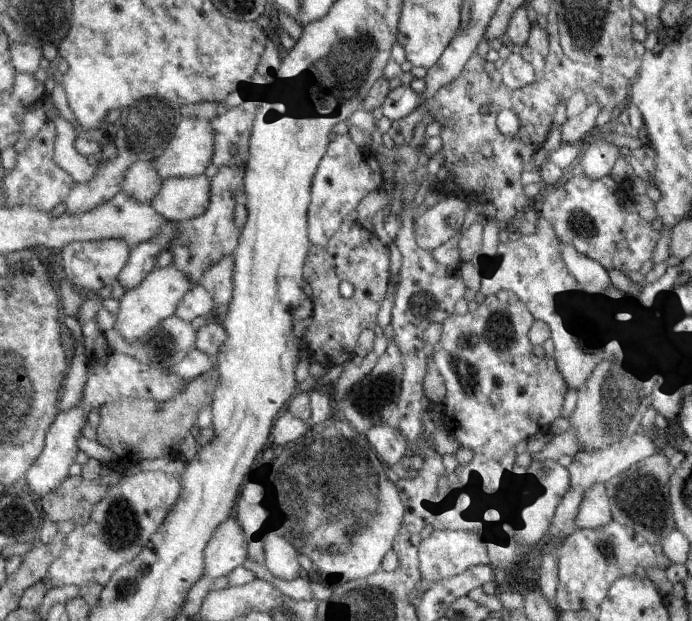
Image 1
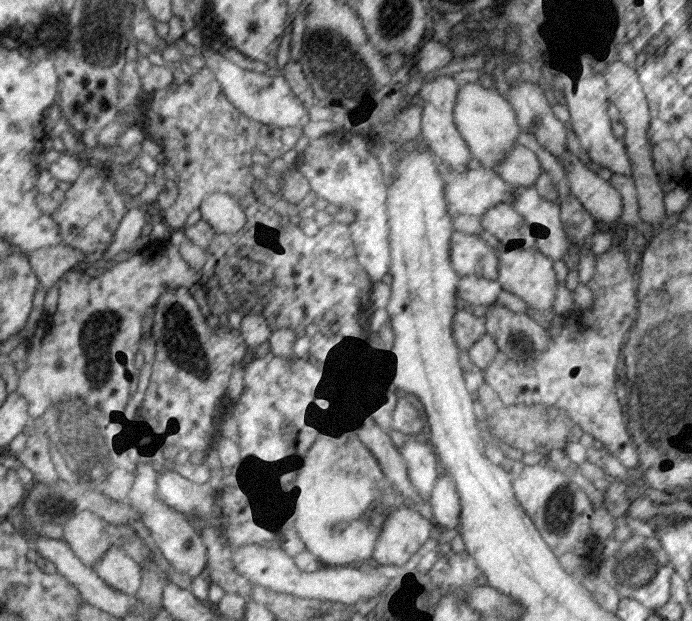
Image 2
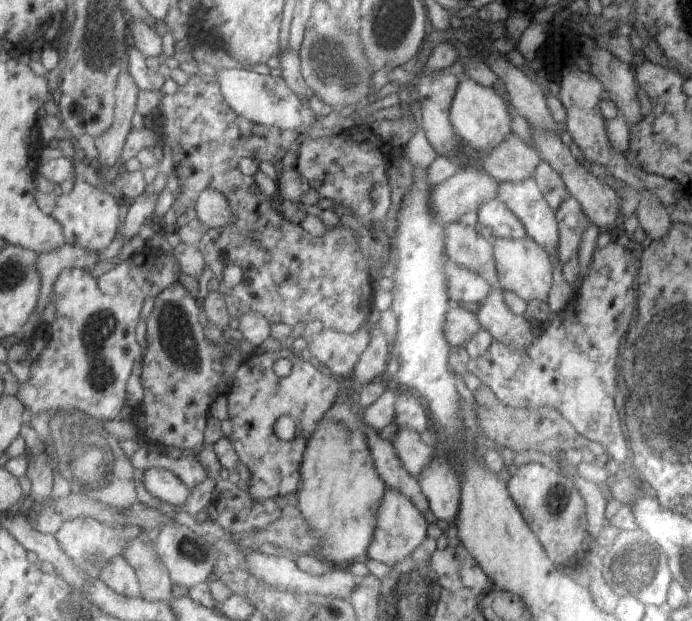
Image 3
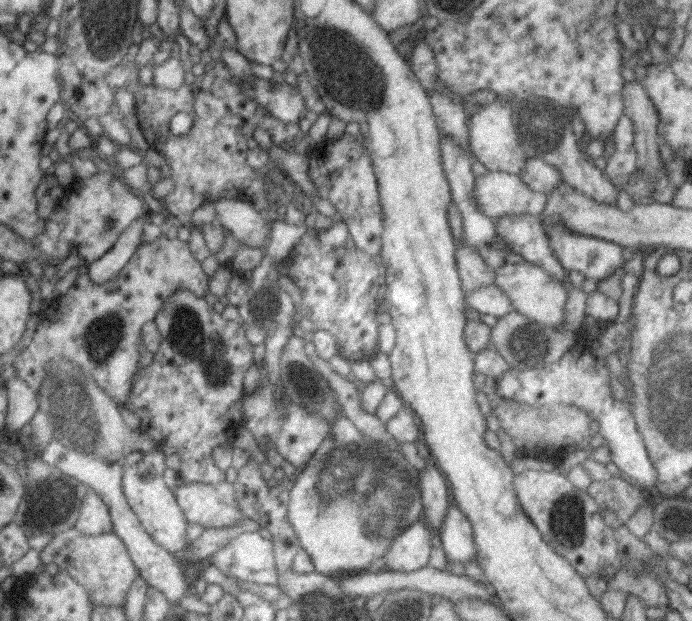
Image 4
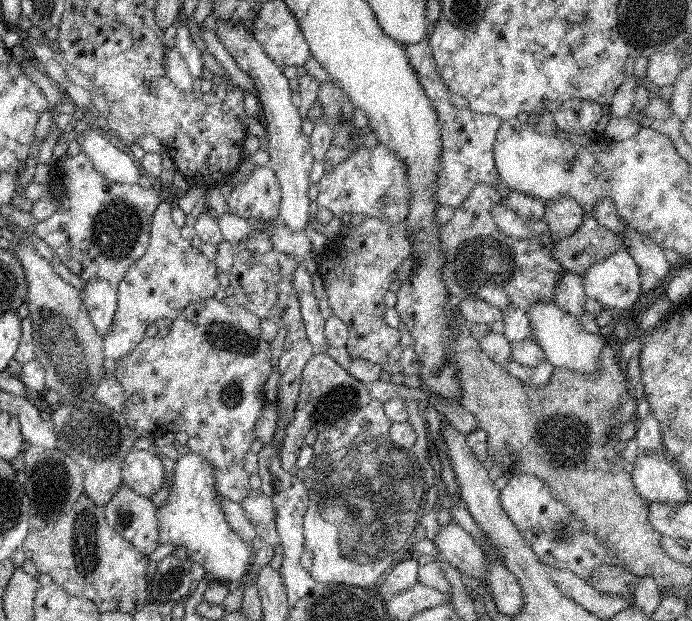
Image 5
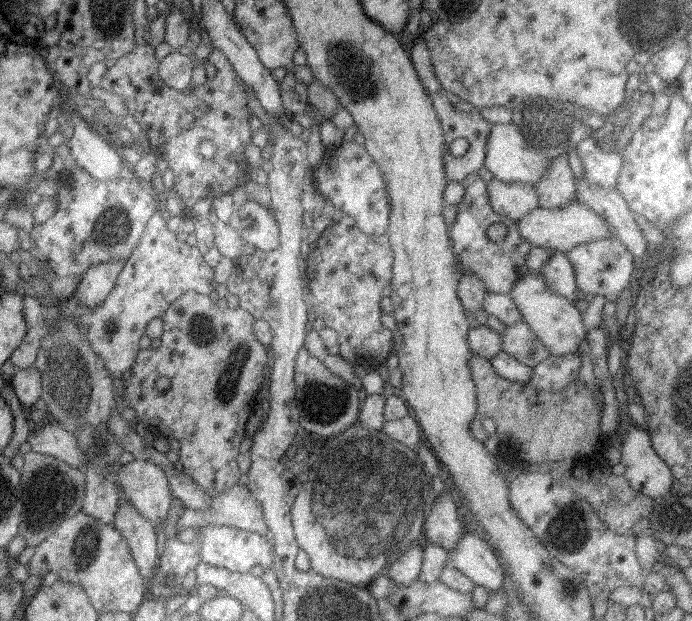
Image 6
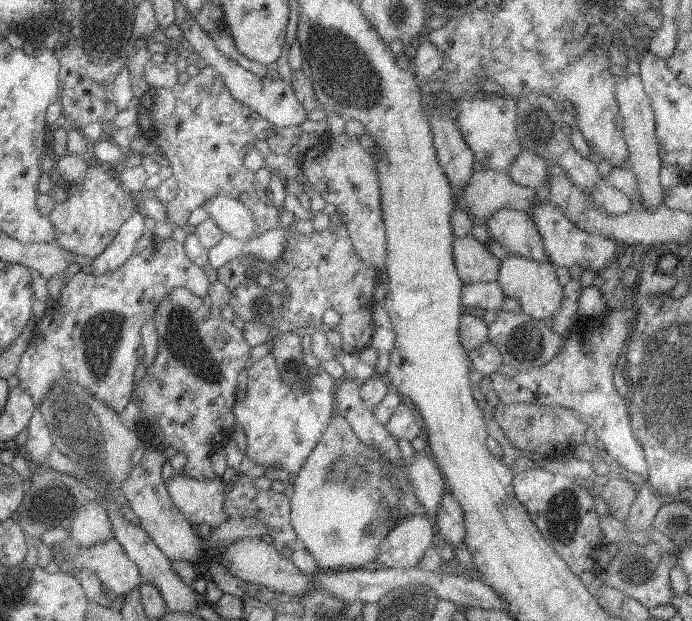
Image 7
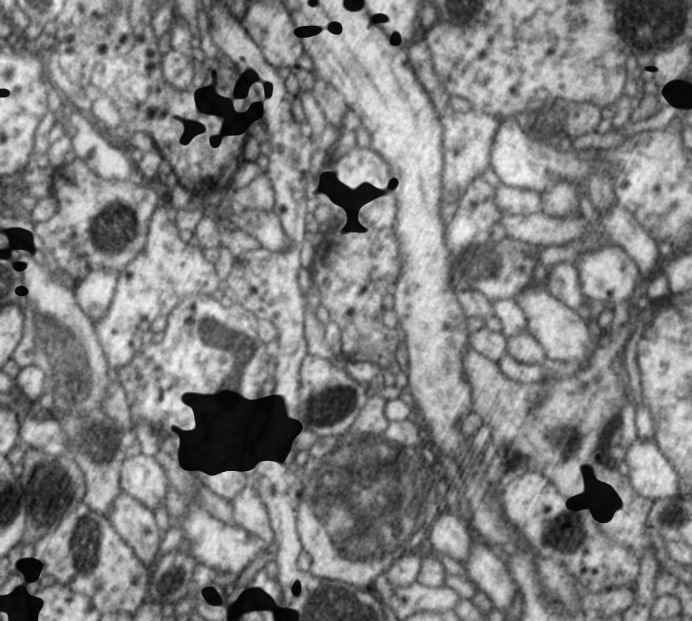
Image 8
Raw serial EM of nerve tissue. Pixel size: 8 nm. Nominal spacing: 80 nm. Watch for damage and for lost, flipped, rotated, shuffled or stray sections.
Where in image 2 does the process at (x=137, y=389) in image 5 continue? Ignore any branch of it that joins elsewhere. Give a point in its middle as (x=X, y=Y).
(x=184, y=407)

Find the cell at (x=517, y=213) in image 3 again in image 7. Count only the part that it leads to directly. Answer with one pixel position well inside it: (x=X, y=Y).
(x=567, y=246)

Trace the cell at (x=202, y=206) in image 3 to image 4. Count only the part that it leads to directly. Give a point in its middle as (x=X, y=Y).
(x=243, y=222)

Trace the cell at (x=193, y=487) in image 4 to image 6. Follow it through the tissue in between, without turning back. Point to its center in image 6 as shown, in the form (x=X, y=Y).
(x=237, y=508)

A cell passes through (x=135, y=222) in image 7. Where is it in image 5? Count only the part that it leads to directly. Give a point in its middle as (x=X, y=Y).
(x=100, y=297)

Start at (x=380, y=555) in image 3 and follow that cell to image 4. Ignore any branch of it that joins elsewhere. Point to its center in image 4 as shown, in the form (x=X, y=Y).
(x=411, y=550)

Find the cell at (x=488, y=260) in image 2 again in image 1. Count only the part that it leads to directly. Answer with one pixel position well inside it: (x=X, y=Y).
(x=217, y=281)

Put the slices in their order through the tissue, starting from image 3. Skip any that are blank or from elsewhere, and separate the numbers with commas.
3, 2, 7, 4, 1, 6, 8, 5

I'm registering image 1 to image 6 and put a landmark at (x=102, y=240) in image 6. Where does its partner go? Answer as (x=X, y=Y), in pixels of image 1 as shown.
(x=589, y=240)

